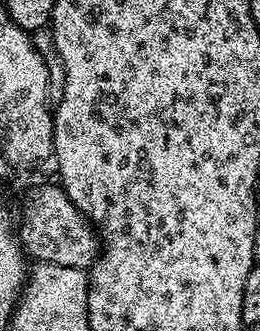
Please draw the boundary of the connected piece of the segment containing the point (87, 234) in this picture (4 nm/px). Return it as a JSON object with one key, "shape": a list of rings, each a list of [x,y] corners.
{"shape":[[[58,183],[39,185],[27,193],[23,201],[23,222],[18,222],[17,236],[24,254],[36,262],[57,263],[57,267],[90,270],[99,259],[101,242],[90,219],[69,199]]]}

